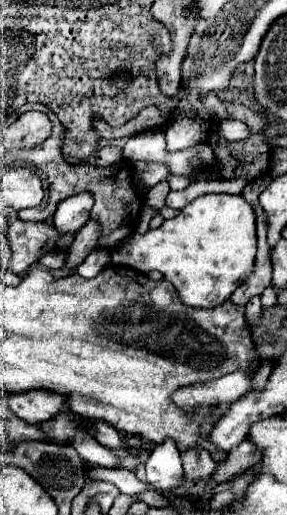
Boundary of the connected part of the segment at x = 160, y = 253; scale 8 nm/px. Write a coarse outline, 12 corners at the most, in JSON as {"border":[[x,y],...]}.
{"border":[[202,194],[112,264],[158,270],[216,308],[254,270],[256,214]]}

